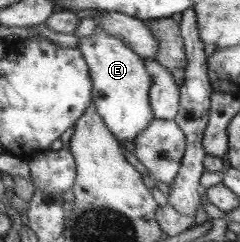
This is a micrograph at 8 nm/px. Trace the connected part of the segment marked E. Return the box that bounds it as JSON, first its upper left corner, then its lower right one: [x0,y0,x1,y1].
[77,28,153,142]

